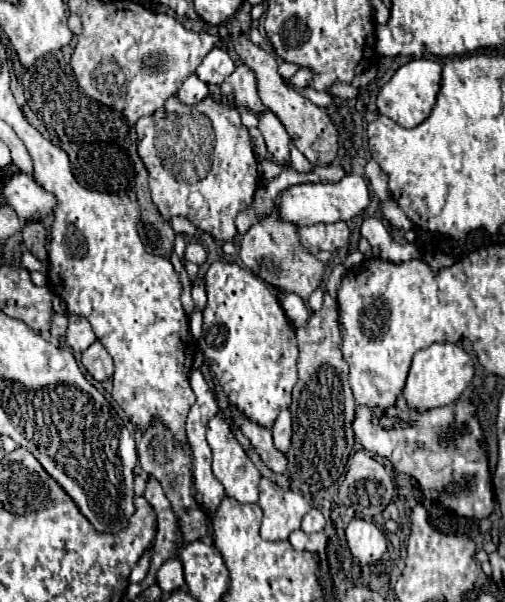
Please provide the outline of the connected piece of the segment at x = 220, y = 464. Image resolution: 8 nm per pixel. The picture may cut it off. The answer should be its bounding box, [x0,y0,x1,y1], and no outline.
[208,413,260,503]

